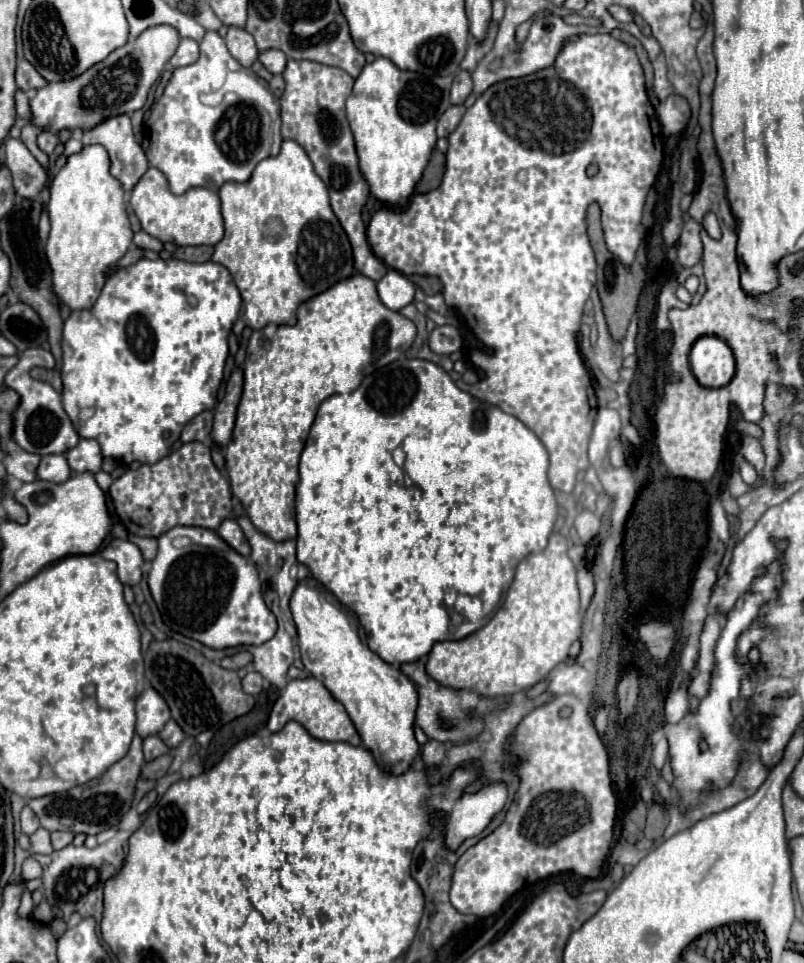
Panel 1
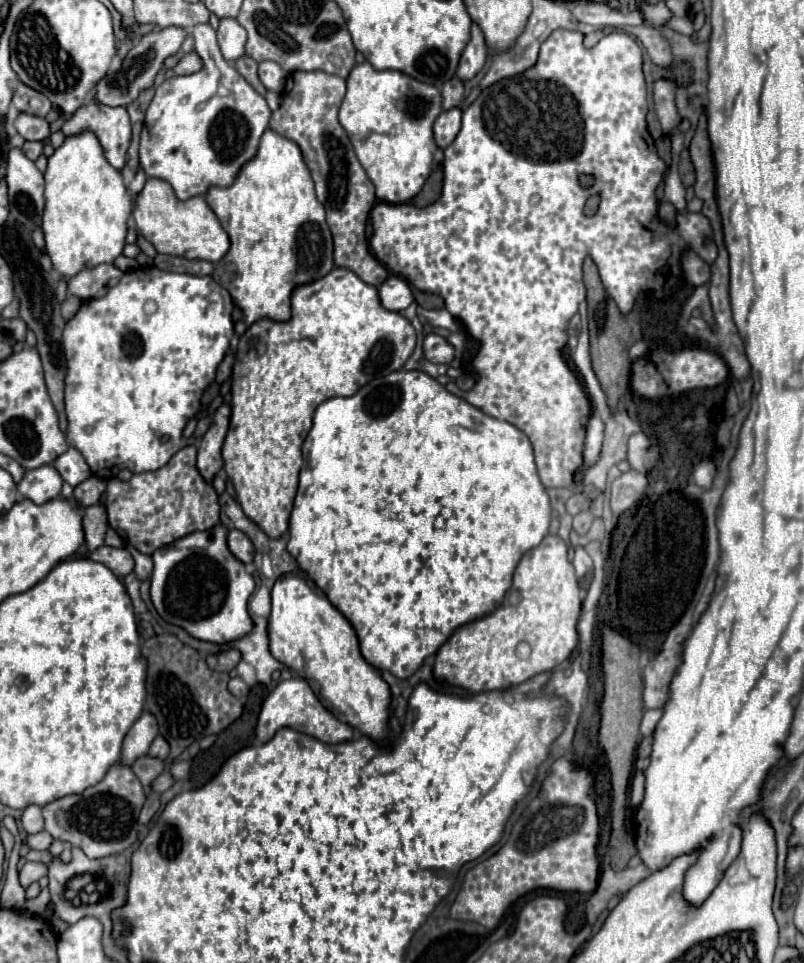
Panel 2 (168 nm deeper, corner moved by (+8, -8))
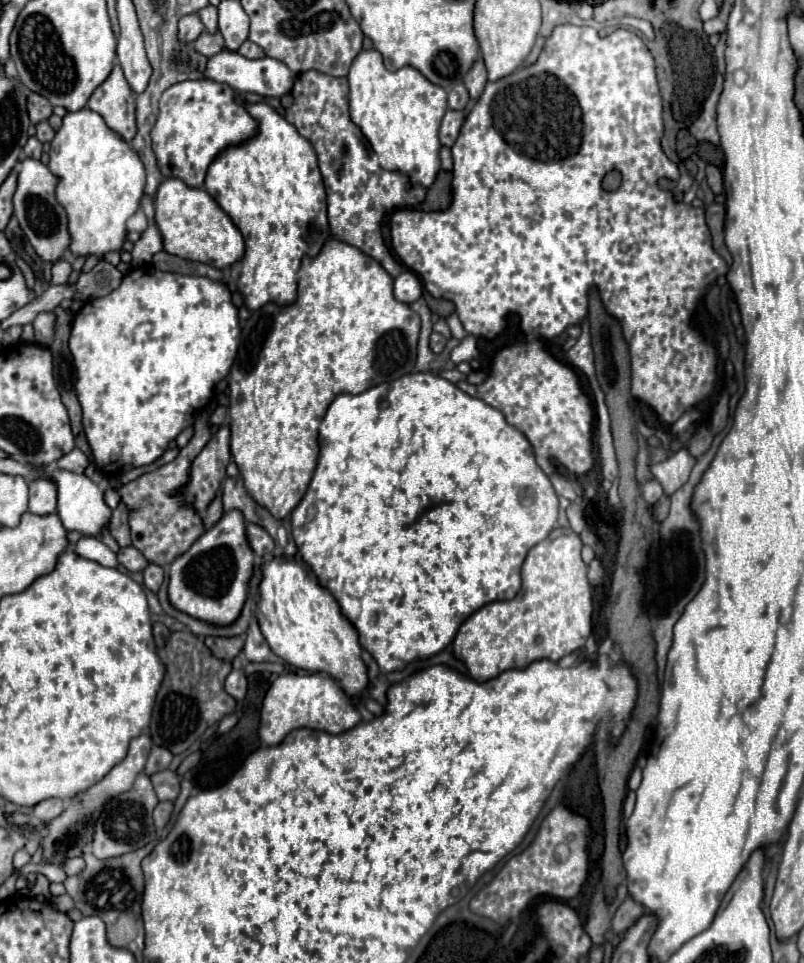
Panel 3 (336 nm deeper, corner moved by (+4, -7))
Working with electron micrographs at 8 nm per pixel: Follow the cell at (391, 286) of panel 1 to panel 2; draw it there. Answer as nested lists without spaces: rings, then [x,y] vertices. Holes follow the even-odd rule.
[[[394,274],[390,278],[386,278],[384,284],[380,284],[378,294],[380,294],[382,306],[386,310],[394,310],[394,312],[400,312],[400,310],[408,308],[414,302],[412,290],[406,284],[406,280],[400,278],[400,276],[394,276]]]

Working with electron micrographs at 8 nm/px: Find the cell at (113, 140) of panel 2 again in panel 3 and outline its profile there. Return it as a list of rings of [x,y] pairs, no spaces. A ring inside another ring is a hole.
[[[114,65],[108,79],[96,87],[88,107],[102,115],[106,125],[114,129],[122,139],[130,141],[136,135],[136,103],[134,93],[124,79],[122,67]]]

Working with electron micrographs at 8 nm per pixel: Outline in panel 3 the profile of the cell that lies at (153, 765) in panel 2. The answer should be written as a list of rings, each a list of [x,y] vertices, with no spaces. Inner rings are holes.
[[[166,769],[166,771],[154,773],[150,779],[160,801],[176,801],[180,793],[180,777],[174,771]]]

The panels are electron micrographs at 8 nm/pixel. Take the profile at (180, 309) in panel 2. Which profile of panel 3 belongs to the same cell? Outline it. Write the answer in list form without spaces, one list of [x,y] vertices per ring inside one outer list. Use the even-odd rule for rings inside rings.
[[[144,265],[144,267],[132,269],[128,275],[124,275],[120,287],[114,289],[110,295],[86,301],[74,317],[68,347],[70,347],[70,353],[74,357],[74,367],[76,367],[76,377],[78,377],[76,379],[76,395],[78,395],[78,401],[82,405],[82,423],[84,423],[84,431],[86,431],[88,443],[90,443],[92,453],[94,453],[96,467],[102,473],[112,475],[112,473],[118,473],[122,469],[122,465],[146,467],[152,461],[156,461],[158,457],[162,457],[168,443],[174,441],[194,421],[194,415],[210,401],[214,385],[230,373],[230,367],[232,367],[234,357],[238,353],[238,345],[240,345],[238,309],[234,307],[230,291],[222,281],[212,281],[208,277],[182,275],[182,273],[164,273],[164,271],[154,269],[152,265]]]

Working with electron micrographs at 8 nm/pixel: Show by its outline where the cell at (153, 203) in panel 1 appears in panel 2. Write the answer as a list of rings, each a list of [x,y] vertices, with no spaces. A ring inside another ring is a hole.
[[[148,178],[142,192],[136,194],[132,216],[136,220],[138,234],[142,234],[160,254],[218,262],[230,248],[228,234],[222,230],[204,196],[194,196],[182,202],[174,196],[170,184],[158,178]]]

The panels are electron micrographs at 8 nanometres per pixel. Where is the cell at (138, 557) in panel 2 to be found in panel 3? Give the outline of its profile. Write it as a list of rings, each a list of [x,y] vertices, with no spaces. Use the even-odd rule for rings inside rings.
[[[148,565],[144,569],[144,585],[152,591],[152,593],[158,593],[160,585],[164,581],[164,569],[158,567],[158,565]]]

